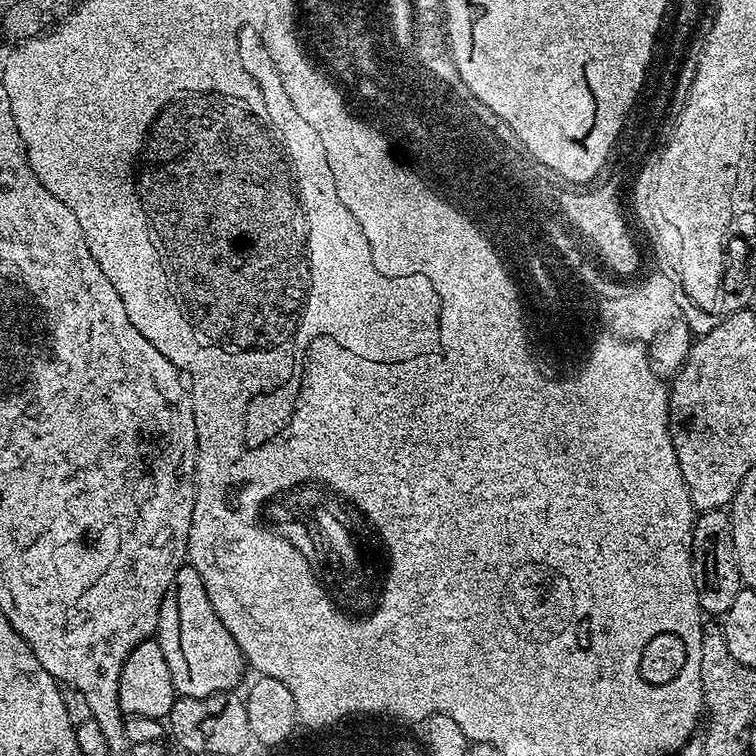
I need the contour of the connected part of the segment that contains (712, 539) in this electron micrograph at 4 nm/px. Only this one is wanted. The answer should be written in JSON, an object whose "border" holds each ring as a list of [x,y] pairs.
{"border":[[[727,511],[701,512],[692,526],[692,573],[696,579],[701,613],[723,617],[734,606],[734,598],[742,590],[738,558],[734,554],[734,530]]]}

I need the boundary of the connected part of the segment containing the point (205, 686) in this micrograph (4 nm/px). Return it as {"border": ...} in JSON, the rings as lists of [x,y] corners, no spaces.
{"border":[[[185,566],[178,570],[178,574],[174,574],[174,582],[170,590],[166,590],[160,607],[160,621],[156,627],[156,636],[162,646],[162,654],[166,654],[166,666],[170,666],[170,678],[180,696],[202,698],[215,692],[239,689],[240,679],[243,678],[244,672],[246,673],[244,655],[238,642],[234,642],[234,634],[230,634],[230,630],[222,626],[218,614],[214,614],[214,606],[210,606],[206,586],[202,586],[202,578],[198,570]]]}

